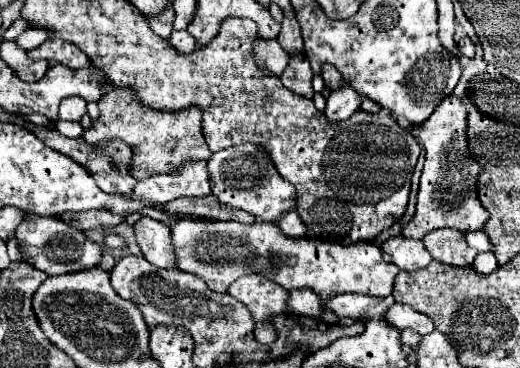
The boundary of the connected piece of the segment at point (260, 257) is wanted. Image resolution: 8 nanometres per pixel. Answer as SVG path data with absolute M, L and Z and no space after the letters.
M182 218L172 226L174 252L178 268L200 276L210 290L226 292L228 286L244 274L262 274L282 284L286 290L310 288L318 300L326 304L330 298L346 292L388 296L394 288L394 278L400 272L398 266L384 262L378 246L364 242L348 248L332 242L318 242L310 238L292 240L274 224L240 224L220 220L188 220Z

